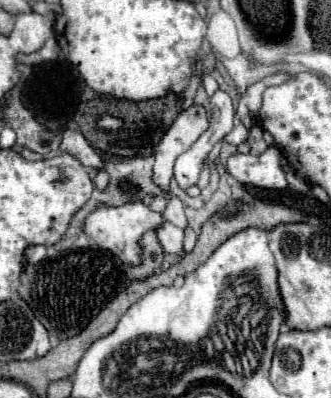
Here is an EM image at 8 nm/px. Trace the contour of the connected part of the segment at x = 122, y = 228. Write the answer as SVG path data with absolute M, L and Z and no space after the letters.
M129 202L117 208L111 206L99 206L95 208L87 218L83 232L95 240L95 244L103 250L109 250L113 256L117 256L123 264L141 264L141 238L147 230L157 230L163 224L163 216L153 212L143 202Z

